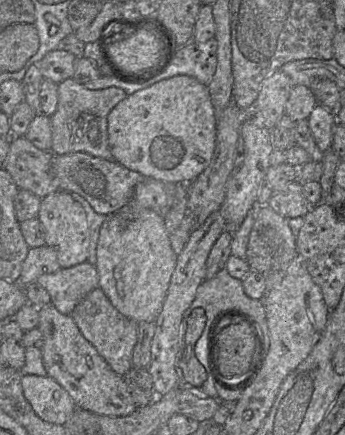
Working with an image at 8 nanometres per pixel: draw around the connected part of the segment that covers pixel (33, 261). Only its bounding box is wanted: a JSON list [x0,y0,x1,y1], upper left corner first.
[16,245,59,286]

